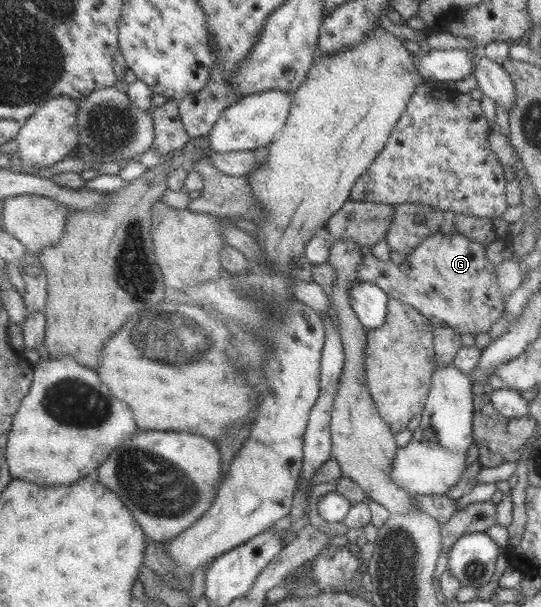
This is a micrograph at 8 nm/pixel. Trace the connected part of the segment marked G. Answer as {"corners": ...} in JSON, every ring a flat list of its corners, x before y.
{"corners":[[435,232,422,239,408,254,402,264,376,258,366,252,361,256,356,272,357,282,371,282,381,288,388,298,407,304,426,317,433,327,447,326,460,334,482,334,490,332,490,326,498,322,503,313,503,296,496,278,495,266,488,262,483,252,485,247,472,242,465,235]]}

